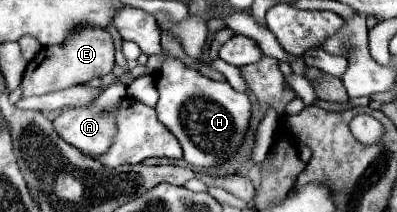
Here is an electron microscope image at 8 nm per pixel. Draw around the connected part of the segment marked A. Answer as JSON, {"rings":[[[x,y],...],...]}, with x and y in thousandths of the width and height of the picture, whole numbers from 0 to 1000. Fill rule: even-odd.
{"rings":[[[287,392],[272,420],[262,420],[237,486],[227,486],[217,505],[161,514],[156,542],[146,542],[136,561],[136,608],[146,618],[146,637],[166,675],[191,693],[212,731],[252,741],[252,731],[262,731],[272,712],[272,684],[282,675],[282,656],[292,637],[292,505],[302,495],[302,476],[312,458],[317,458],[317,410],[307,392]]]}

